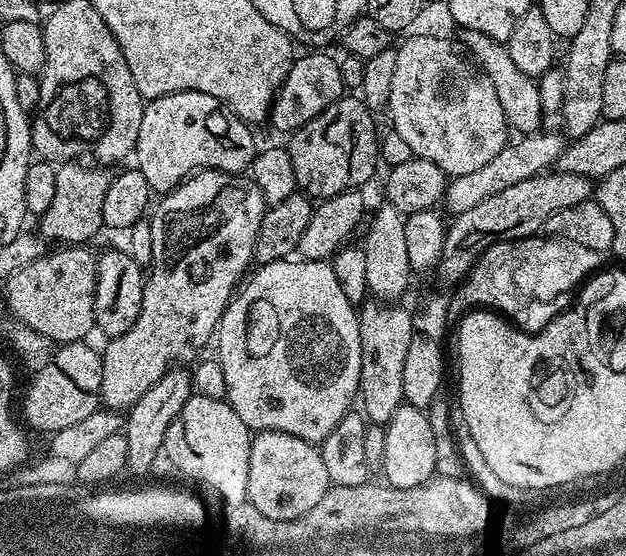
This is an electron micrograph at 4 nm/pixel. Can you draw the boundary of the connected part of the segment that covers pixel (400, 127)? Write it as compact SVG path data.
M411 35L401 47L395 48L398 62L386 108L387 114L392 114L391 130L410 144L415 158L432 162L448 177L474 173L474 169L482 169L482 165L490 162L497 153L502 153L510 139L508 122L502 113L502 105L498 105L498 93L494 93L494 85L490 85L483 74L477 73L463 54L460 56L452 48L450 40L439 39L436 35Z

